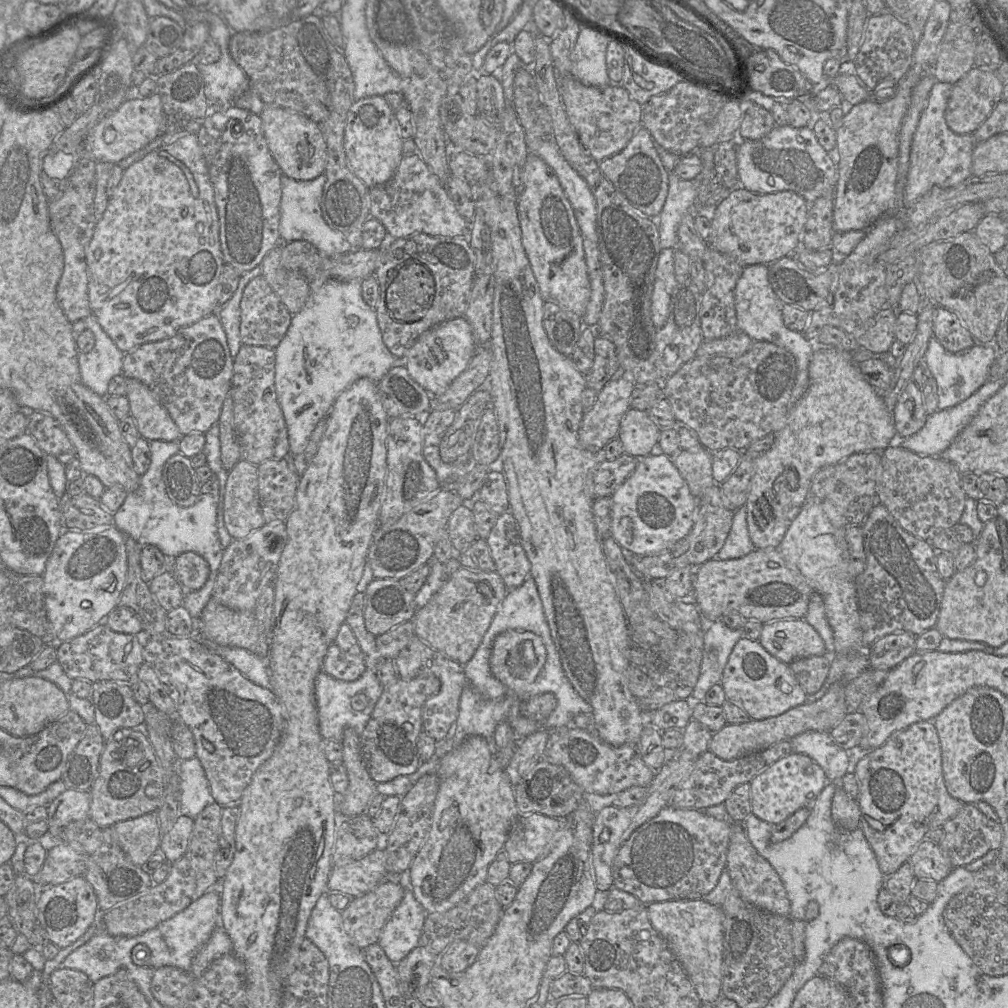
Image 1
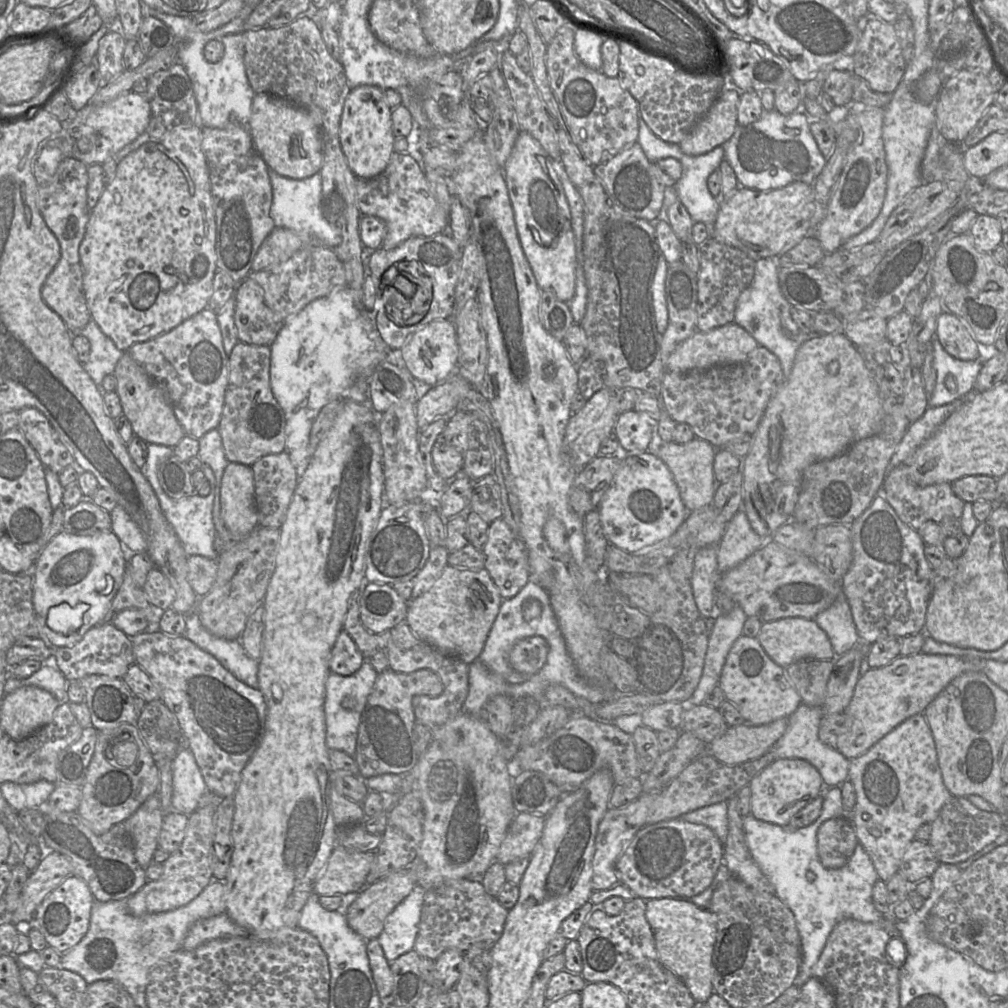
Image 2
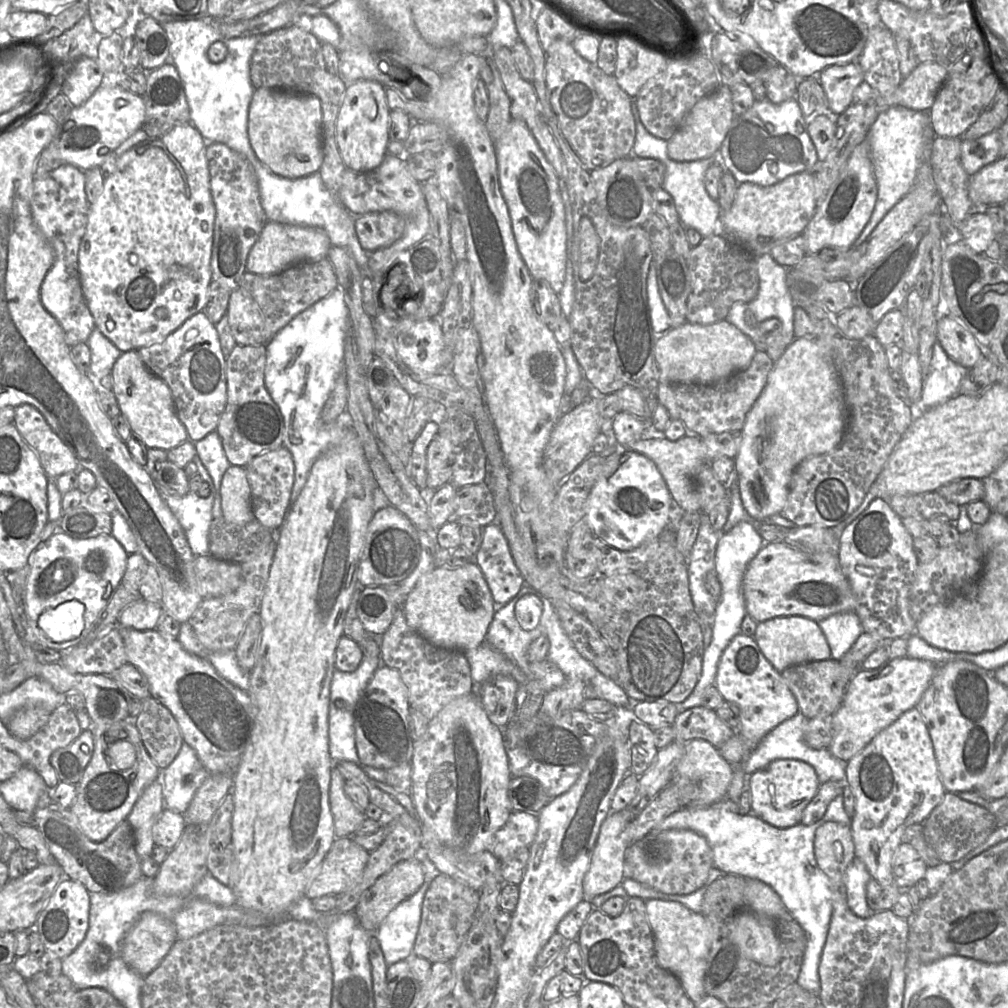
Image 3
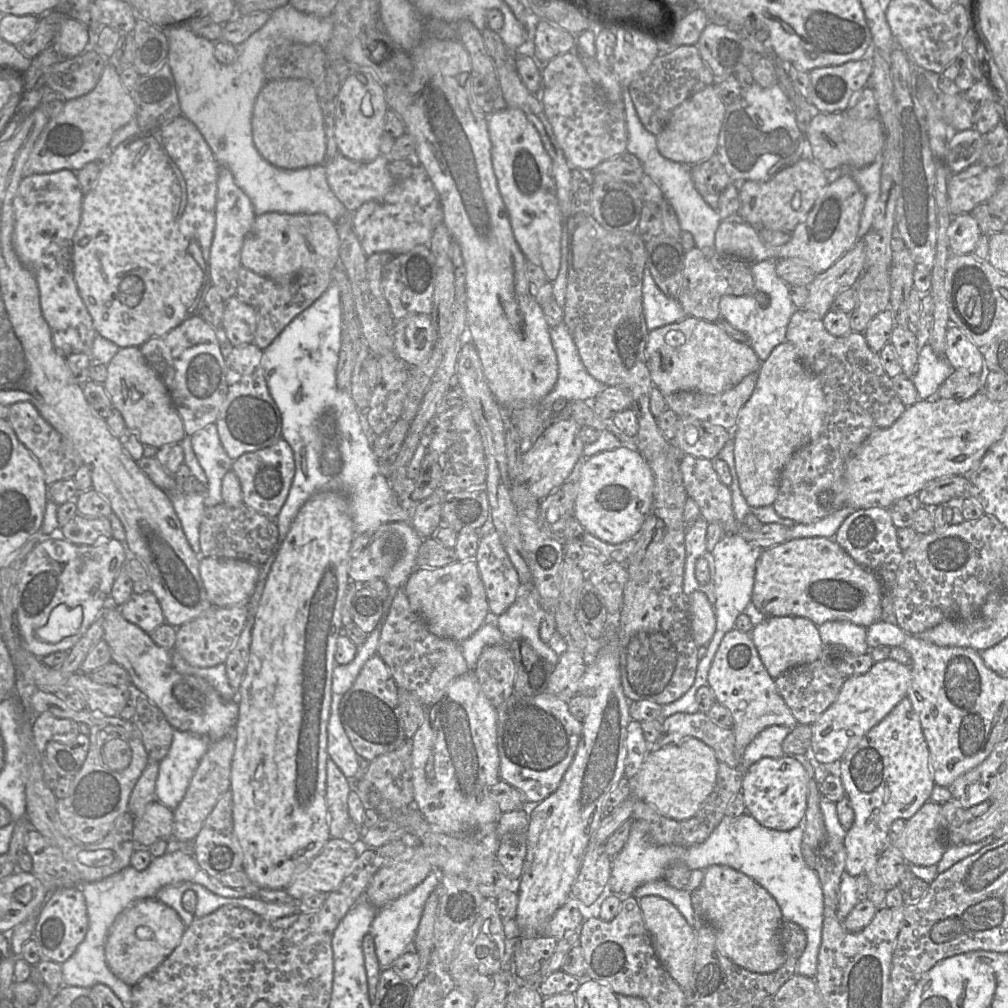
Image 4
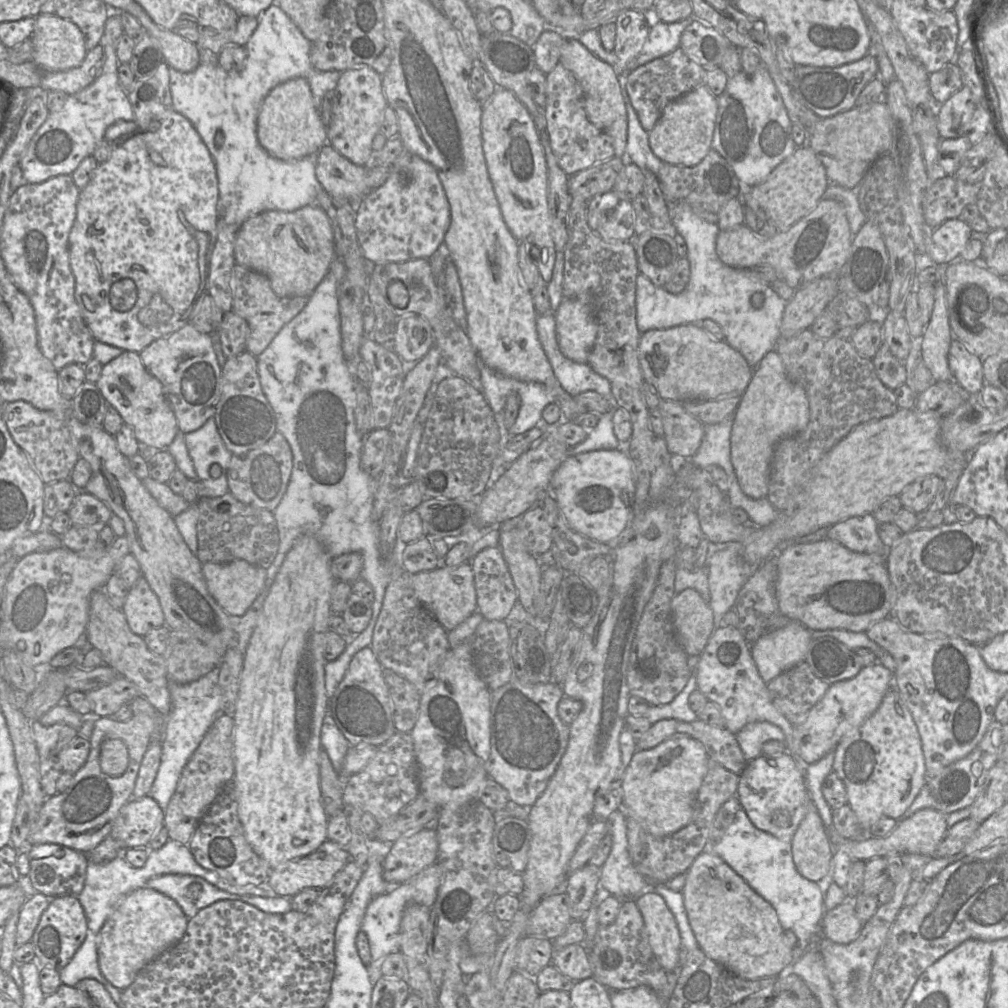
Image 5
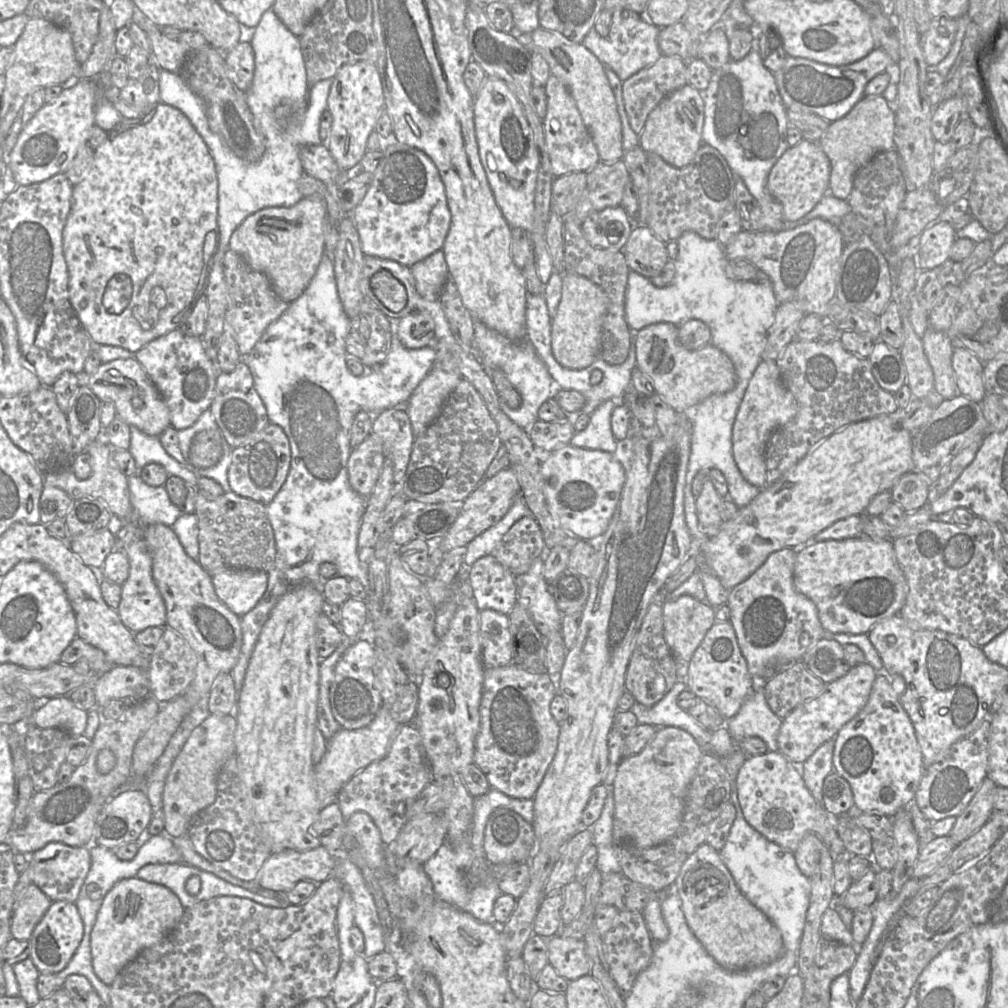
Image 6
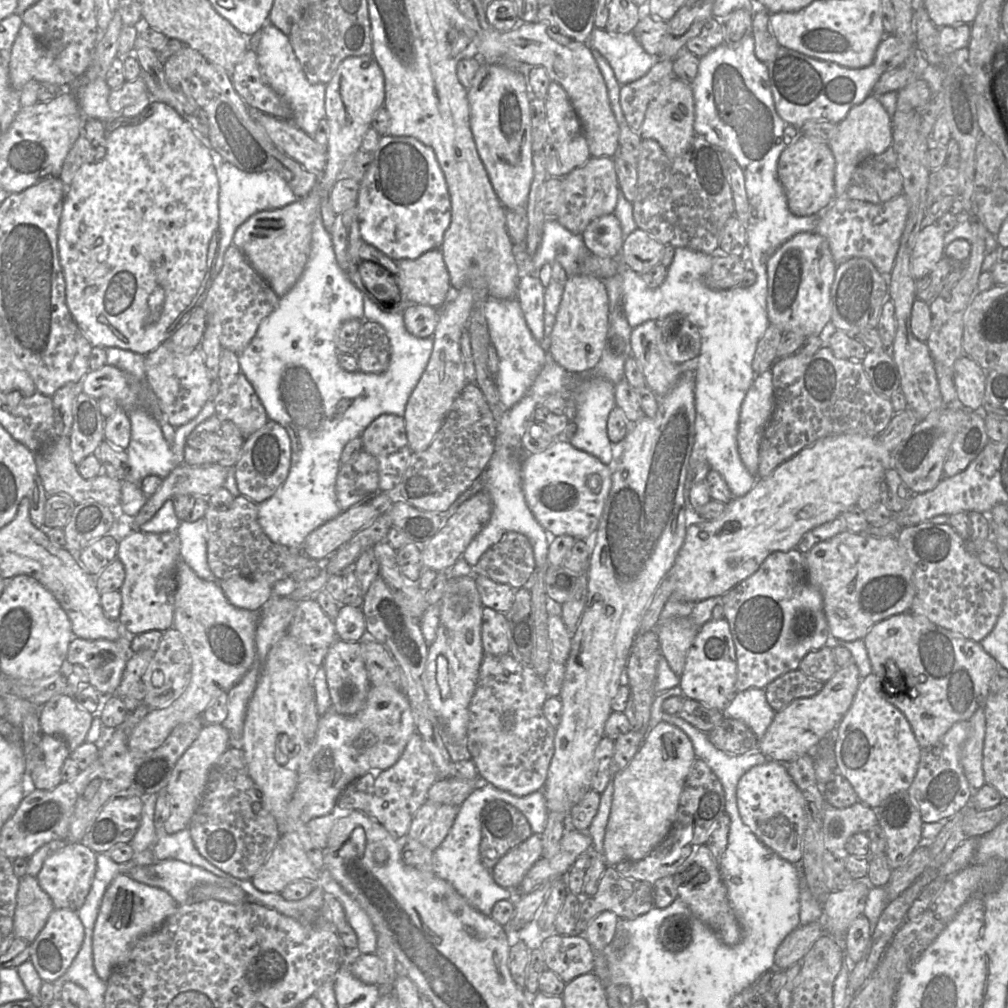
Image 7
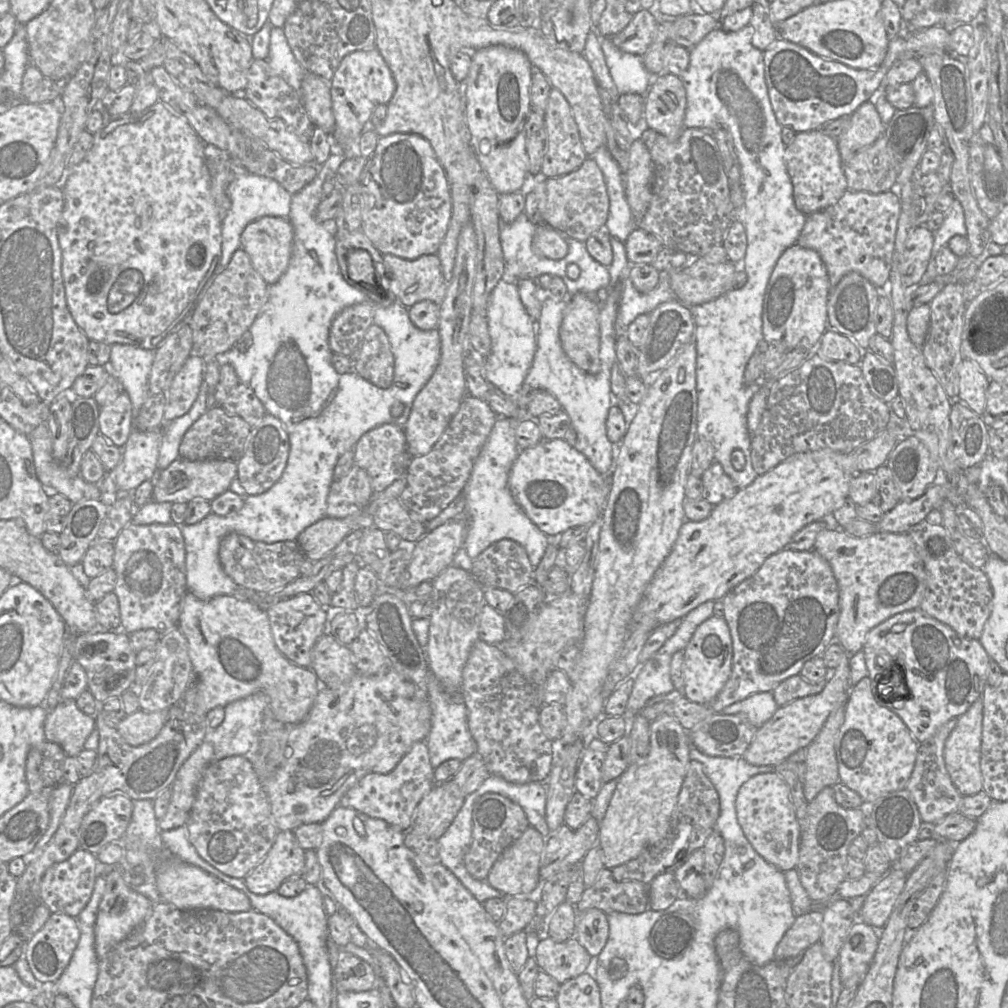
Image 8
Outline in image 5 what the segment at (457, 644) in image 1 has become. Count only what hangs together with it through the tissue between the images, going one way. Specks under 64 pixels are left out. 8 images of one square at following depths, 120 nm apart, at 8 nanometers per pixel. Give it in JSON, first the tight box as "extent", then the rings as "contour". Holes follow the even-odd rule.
{"extent":[411,562,477,631],"contour":[[[470,562],[456,567],[440,565],[431,571],[412,574],[411,583],[419,601],[447,631],[454,629],[477,610],[474,574]]]}

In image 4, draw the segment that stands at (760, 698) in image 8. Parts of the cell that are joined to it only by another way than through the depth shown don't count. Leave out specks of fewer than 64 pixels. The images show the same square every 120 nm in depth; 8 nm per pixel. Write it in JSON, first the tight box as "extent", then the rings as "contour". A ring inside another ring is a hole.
{"extent":[741,726,791,769],"contour":[[[770,726],[761,731],[747,746],[741,757],[741,768],[747,769],[762,758],[782,758],[782,742],[791,732],[785,726]]]}

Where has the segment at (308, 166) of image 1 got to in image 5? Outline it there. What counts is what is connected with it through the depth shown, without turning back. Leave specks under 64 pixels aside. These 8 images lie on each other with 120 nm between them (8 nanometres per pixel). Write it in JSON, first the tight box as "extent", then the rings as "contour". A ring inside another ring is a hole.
{"extent":[257,77,328,161],"contour":[[[298,77],[274,87],[264,98],[257,117],[257,139],[271,156],[293,161],[319,150],[328,142],[328,128],[323,124],[320,108],[314,103],[307,79]]]}

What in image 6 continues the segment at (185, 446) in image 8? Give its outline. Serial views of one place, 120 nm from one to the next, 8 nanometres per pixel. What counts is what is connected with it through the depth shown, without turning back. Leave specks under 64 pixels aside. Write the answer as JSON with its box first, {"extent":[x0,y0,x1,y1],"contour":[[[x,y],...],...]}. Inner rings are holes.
{"extent":[188,430,223,469],"contour":[[[204,430],[197,433],[191,443],[188,464],[194,469],[209,468],[216,465],[223,455],[222,432]]]}

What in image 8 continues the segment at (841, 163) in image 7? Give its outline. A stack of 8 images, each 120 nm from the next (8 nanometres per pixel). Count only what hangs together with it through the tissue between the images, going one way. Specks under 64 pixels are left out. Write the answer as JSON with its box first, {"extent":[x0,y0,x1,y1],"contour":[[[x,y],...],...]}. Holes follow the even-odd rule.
{"extent":[837,101,884,164],"contour":[[[870,101],[864,102],[851,116],[848,128],[837,139],[842,164],[847,163],[855,153],[874,143],[884,133],[876,107]]]}

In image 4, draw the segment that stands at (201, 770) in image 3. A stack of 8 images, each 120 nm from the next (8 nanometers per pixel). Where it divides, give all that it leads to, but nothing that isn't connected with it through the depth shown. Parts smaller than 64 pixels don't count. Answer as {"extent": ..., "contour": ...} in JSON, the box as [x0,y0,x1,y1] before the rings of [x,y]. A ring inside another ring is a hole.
{"extent":[155,729,209,810],"contour":[[[174,729],[169,752],[158,765],[155,786],[158,802],[171,810],[177,808],[209,744],[206,737]]]}

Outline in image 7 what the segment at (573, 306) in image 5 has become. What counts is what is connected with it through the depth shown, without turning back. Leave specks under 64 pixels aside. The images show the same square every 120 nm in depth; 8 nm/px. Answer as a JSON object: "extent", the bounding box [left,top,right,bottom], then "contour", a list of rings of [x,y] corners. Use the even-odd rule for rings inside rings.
{"extent":[549,274,609,374],"contour":[[[589,274],[568,277],[549,339],[550,357],[570,374],[588,374],[607,346],[609,297],[603,280]]]}

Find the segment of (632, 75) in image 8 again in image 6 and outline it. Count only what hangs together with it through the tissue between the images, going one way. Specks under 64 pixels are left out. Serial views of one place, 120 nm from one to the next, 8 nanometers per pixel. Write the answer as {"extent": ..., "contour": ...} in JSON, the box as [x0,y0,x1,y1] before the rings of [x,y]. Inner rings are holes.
{"extent":[581,21,661,81],"contour":[[[640,21],[632,29],[631,39],[627,44],[614,45],[592,27],[581,43],[603,65],[610,67],[621,81],[625,81],[661,57],[658,46],[660,29],[652,23]]]}

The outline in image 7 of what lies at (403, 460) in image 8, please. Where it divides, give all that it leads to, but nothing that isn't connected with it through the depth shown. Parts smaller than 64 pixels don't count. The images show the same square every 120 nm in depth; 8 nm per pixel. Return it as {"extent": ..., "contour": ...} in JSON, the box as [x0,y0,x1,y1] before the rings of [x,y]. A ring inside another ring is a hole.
{"extent":[362,414,412,493],"contour":[[[382,414],[362,433],[363,450],[378,462],[379,491],[394,493],[412,453],[404,418]]]}

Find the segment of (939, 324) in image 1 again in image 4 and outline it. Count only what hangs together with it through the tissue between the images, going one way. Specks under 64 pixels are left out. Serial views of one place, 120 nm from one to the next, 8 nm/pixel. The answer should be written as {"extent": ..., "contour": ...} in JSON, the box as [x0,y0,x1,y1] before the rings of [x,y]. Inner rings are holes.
{"extent":[945,325,985,374],"contour":[[[950,325],[946,331],[945,359],[954,370],[966,370],[971,374],[985,374],[984,358],[980,349],[958,329]]]}

